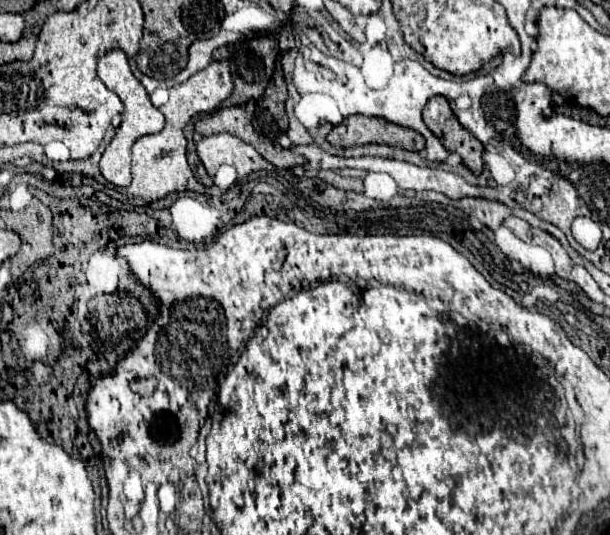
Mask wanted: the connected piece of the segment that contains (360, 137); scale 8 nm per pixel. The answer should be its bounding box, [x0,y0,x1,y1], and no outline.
[328,115,424,151]

